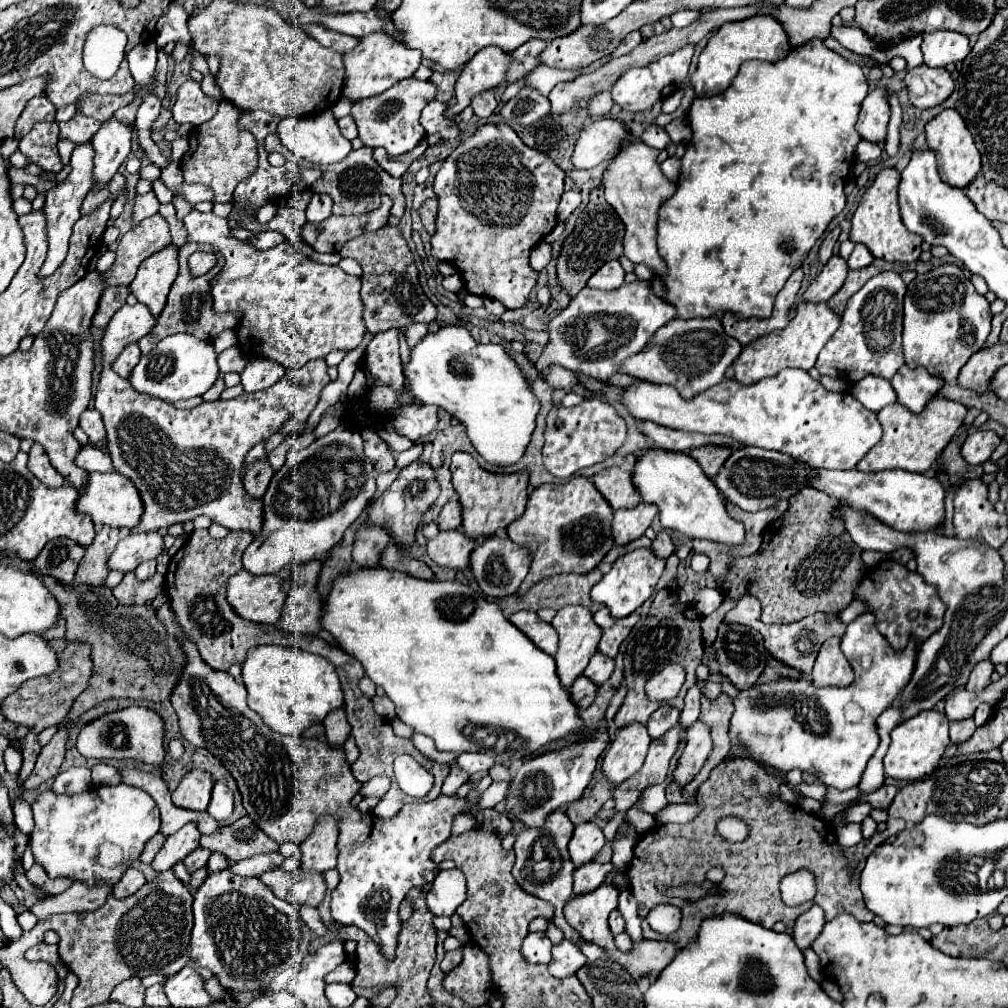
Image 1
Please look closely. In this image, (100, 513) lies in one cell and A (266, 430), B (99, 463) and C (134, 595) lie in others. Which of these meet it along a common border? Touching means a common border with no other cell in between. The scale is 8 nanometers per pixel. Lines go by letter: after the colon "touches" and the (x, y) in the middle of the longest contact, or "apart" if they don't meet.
A: touches (138, 493)
B: touches (102, 472)
C: apart

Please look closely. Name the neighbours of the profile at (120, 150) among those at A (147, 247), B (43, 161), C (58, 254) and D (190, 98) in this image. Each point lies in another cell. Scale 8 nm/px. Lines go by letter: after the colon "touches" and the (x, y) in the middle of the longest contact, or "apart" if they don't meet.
A: apart
B: apart
C: touches (93, 164)
D: apart

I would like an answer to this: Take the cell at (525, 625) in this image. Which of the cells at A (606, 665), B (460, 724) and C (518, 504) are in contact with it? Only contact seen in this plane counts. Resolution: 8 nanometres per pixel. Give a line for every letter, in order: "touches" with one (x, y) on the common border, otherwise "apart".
A: apart
B: touches (530, 639)
C: apart

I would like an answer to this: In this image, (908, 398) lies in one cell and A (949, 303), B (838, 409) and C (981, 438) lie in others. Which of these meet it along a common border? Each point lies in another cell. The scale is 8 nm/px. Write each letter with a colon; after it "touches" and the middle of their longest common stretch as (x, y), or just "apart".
A: touches (926, 371)
B: apart
C: apart

